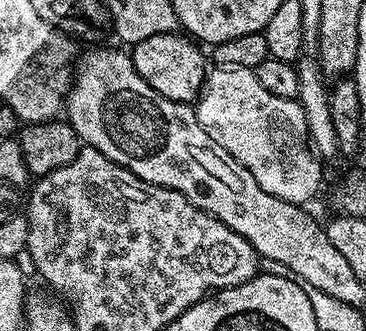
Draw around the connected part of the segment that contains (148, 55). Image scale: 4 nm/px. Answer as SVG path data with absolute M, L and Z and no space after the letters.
M157 33L157 37L145 37L145 41L134 44L129 54L135 72L143 78L145 85L149 85L149 89L157 89L157 93L169 97L169 101L191 105L198 100L209 63L204 48L196 40L183 33Z

